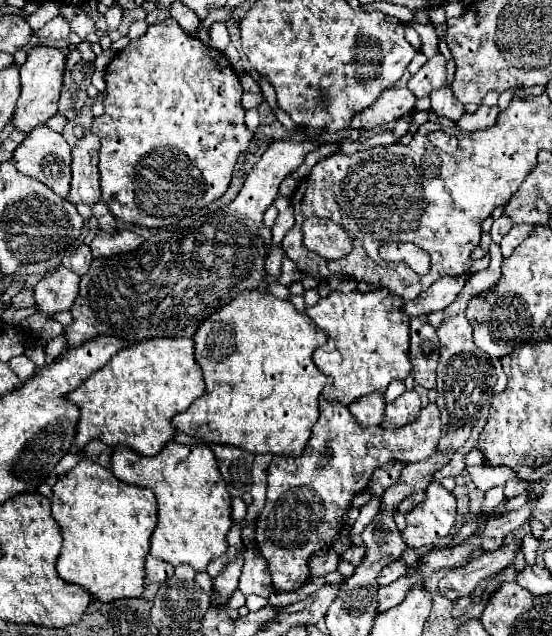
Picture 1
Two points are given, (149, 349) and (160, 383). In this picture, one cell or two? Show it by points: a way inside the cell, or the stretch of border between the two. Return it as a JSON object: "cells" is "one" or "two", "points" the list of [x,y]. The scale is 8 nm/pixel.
{"cells":"one","points":[[160,379]]}

